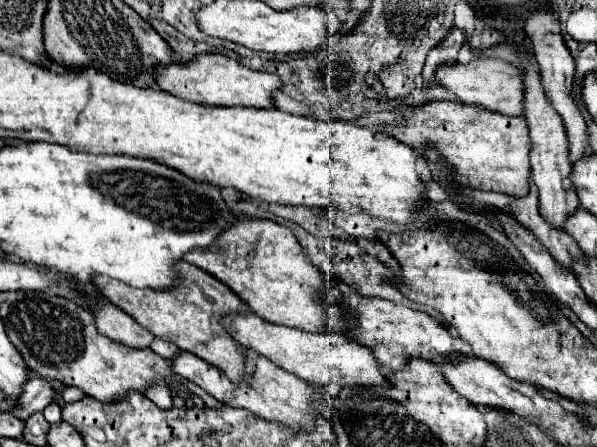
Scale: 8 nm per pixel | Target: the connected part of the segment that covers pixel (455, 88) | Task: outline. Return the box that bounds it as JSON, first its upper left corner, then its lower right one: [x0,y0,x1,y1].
[436,58,524,116]

